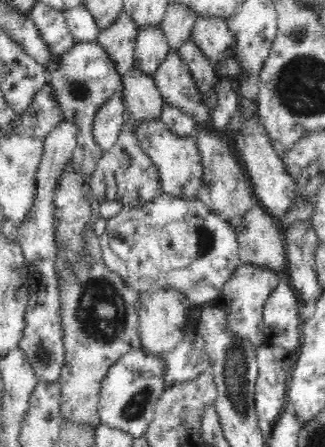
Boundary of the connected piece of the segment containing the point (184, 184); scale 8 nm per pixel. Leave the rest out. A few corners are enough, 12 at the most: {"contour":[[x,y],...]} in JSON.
{"contour":[[160,118],[134,133],[167,195],[197,199],[204,170],[196,135]]}

